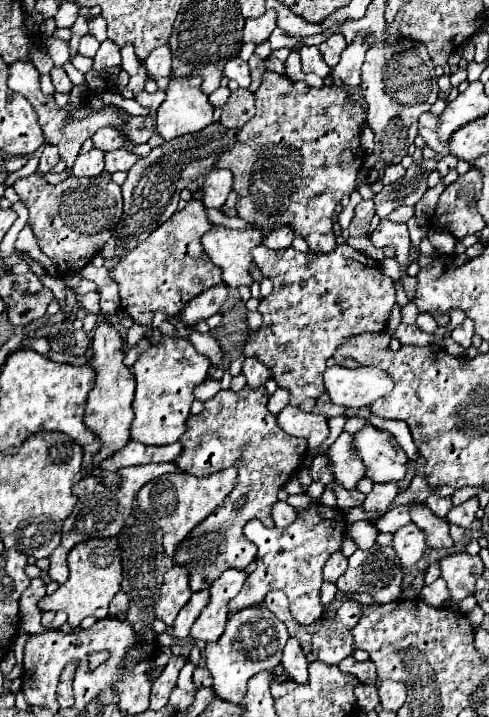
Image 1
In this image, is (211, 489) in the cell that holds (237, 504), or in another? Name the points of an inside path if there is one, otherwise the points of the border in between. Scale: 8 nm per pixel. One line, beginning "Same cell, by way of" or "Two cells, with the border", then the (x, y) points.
Two cells, with the border (174, 559), (177, 549), (188, 537), (188, 534), (198, 524), (206, 520), (210, 514), (213, 514), (233, 491), (235, 485), (239, 484)

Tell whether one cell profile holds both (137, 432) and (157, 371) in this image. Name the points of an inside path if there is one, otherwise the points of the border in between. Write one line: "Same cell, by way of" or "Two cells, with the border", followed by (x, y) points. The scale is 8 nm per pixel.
Same cell, by way of (142, 430), (157, 401)

